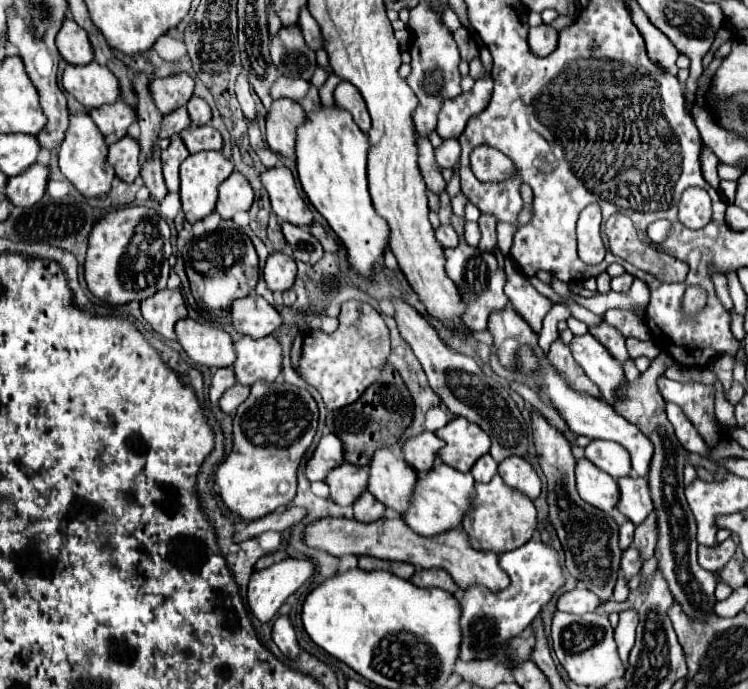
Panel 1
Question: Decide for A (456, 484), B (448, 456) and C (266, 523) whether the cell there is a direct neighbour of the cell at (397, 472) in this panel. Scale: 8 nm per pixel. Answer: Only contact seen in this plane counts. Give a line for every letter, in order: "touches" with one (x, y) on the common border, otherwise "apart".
A: touches (413, 495)
B: apart
C: apart

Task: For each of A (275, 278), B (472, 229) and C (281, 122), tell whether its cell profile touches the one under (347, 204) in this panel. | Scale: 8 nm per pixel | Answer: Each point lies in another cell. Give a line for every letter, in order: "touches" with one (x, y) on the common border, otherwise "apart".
A: apart
B: apart
C: touches (295, 135)

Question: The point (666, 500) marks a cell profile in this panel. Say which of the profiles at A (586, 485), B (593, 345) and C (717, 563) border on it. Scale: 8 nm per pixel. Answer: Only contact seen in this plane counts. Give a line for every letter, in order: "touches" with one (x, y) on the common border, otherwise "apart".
A: apart
B: touches (618, 392)
C: touches (699, 563)

